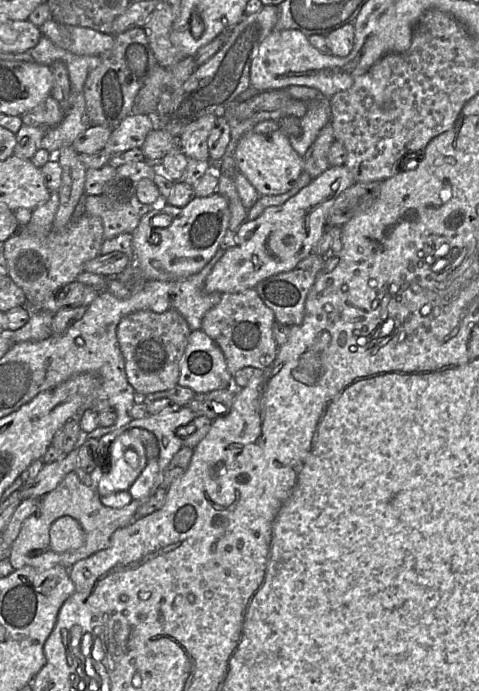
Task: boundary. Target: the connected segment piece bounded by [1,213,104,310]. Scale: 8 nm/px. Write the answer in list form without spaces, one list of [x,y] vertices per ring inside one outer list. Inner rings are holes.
[[[84,213],[63,231],[54,232],[52,229],[44,239],[30,235],[26,228],[19,228],[1,245],[8,276],[23,290],[29,310],[46,310],[48,298],[54,297],[62,287],[84,272],[84,264],[100,255],[103,234],[101,219]]]

